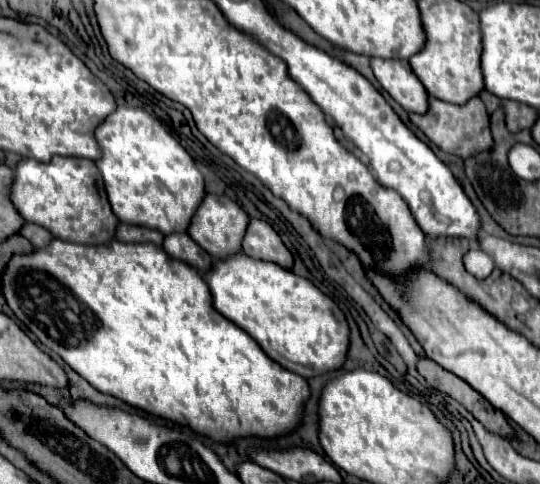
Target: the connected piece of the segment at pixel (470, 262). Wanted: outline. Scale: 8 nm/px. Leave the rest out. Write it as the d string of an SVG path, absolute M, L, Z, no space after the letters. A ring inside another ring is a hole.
M471 248L467 254L465 254L465 268L473 274L473 276L477 276L477 278L487 278L491 272L493 272L493 268L495 268L495 264L493 264L493 258L491 256L487 256L485 252L481 252L481 250L477 250L477 248Z

